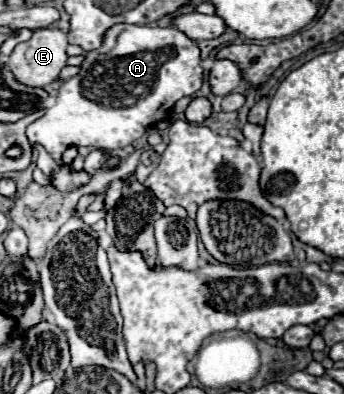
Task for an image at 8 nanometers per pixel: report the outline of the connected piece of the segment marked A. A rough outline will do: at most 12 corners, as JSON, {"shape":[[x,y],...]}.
{"shape":[[115,25],[27,127],[51,155],[137,141],[201,85],[183,31]]}

